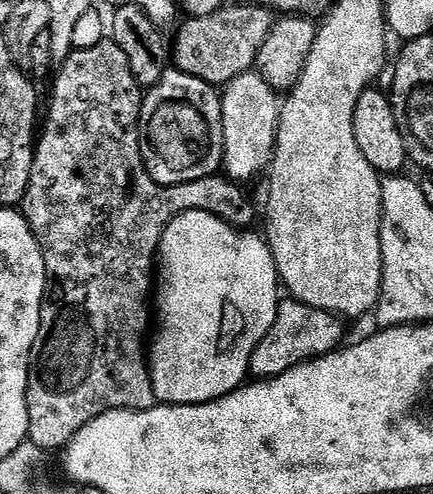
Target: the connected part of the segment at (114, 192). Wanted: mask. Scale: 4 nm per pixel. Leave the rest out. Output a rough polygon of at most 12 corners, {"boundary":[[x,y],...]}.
{"boundary":[[114,41],[58,69],[21,213],[50,278],[29,440],[157,404],[172,217],[251,228],[226,176],[159,186]]}

